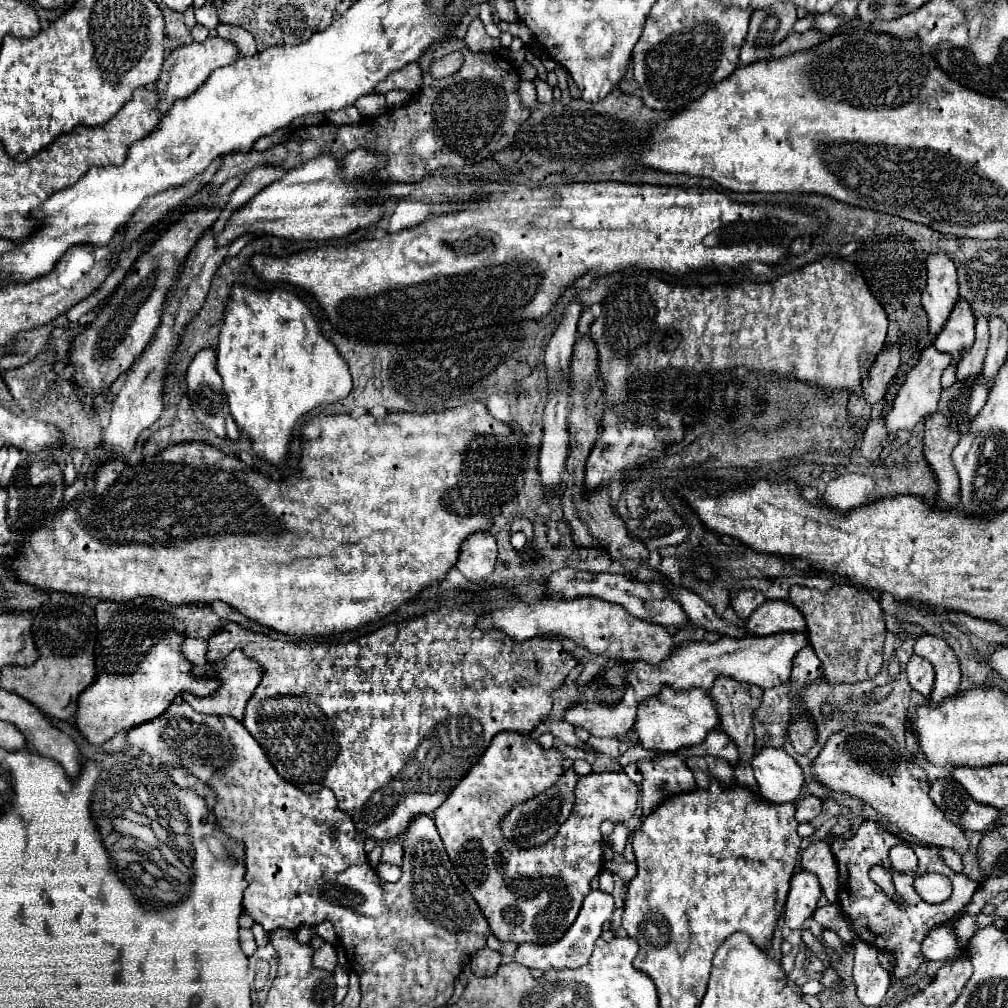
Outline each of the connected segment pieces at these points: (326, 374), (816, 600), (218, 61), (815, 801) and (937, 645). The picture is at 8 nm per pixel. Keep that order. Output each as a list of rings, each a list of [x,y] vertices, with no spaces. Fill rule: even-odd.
[[[236,283],[230,291],[216,353],[218,373],[222,377],[223,391],[228,395],[228,405],[234,421],[250,435],[252,449],[272,463],[286,461],[290,429],[300,415],[308,413],[324,401],[344,399],[352,387],[348,365],[336,351],[336,345],[322,335],[308,305],[298,295],[286,289],[256,291]]]
[[[834,585],[822,593],[808,587],[792,587],[788,601],[798,607],[808,625],[808,637],[814,637],[814,651],[822,657],[828,683],[856,683],[880,673],[886,623],[880,603],[852,585]]]
[[[208,37],[204,43],[190,43],[184,47],[174,49],[168,59],[164,61],[162,73],[156,81],[156,93],[158,93],[158,113],[166,113],[174,101],[186,99],[192,95],[196,89],[202,87],[202,83],[208,79],[208,75],[224,65],[230,65],[238,57],[238,49],[230,43],[224,41],[222,37]]]
[[[814,795],[800,799],[798,805],[796,805],[796,821],[798,821],[798,823],[812,821],[812,819],[820,813],[820,807],[822,807],[822,803],[820,803],[820,799],[814,797]]]
[[[922,635],[914,643],[914,653],[926,657],[936,671],[936,683],[930,693],[932,703],[940,703],[942,699],[958,693],[960,687],[960,665],[954,651],[948,643],[934,635]]]

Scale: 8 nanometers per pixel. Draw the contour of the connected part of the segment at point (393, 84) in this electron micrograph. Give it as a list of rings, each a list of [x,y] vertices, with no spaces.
[[[410,63],[404,69],[400,69],[398,73],[390,73],[390,77],[386,77],[386,81],[382,81],[382,85],[378,85],[374,93],[386,95],[388,91],[394,91],[394,89],[418,91],[420,87],[422,87],[422,71],[418,63]]]

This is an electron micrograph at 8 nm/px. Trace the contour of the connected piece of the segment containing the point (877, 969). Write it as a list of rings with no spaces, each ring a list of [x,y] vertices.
[[[854,939],[854,985],[856,985],[856,995],[858,999],[868,1005],[868,1007],[878,1007],[880,1001],[884,999],[888,985],[890,985],[890,975],[880,967],[876,955],[878,949],[874,945],[866,945],[866,941]]]

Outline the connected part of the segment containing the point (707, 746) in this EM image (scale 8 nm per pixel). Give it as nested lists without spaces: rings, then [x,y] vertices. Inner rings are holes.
[[[712,731],[704,743],[700,743],[696,747],[680,749],[678,753],[680,755],[712,755],[712,757],[722,757],[732,767],[738,765],[738,761],[740,761],[738,747],[734,747],[734,741],[724,731]]]

